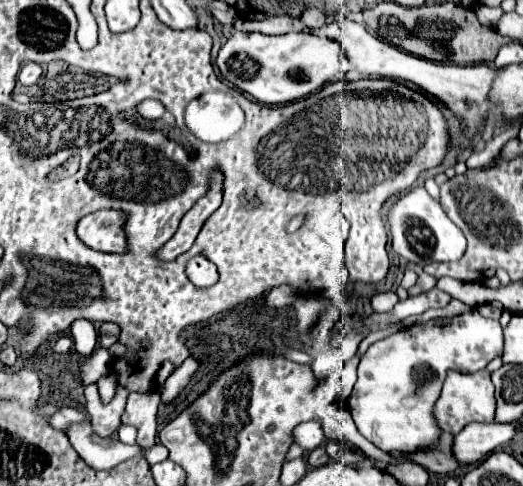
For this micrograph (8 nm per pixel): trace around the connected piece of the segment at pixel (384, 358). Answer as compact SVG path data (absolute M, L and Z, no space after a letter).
M478 309L456 317L432 319L372 343L358 363L358 381L348 399L348 411L358 431L388 455L432 447L442 435L434 419L434 403L446 371L480 371L502 353L502 345L500 323L482 317Z

